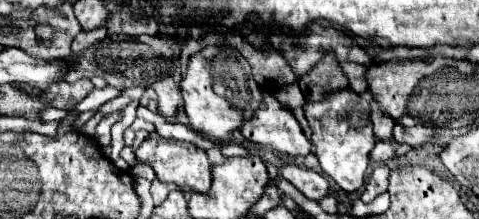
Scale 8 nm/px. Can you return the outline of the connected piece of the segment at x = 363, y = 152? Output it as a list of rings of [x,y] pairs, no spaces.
[[[340,90],[330,94],[324,102],[304,104],[306,120],[312,128],[314,154],[320,160],[322,170],[344,190],[356,192],[364,184],[366,168],[370,162],[370,152],[376,144],[376,136],[370,122],[370,102],[352,90]]]

